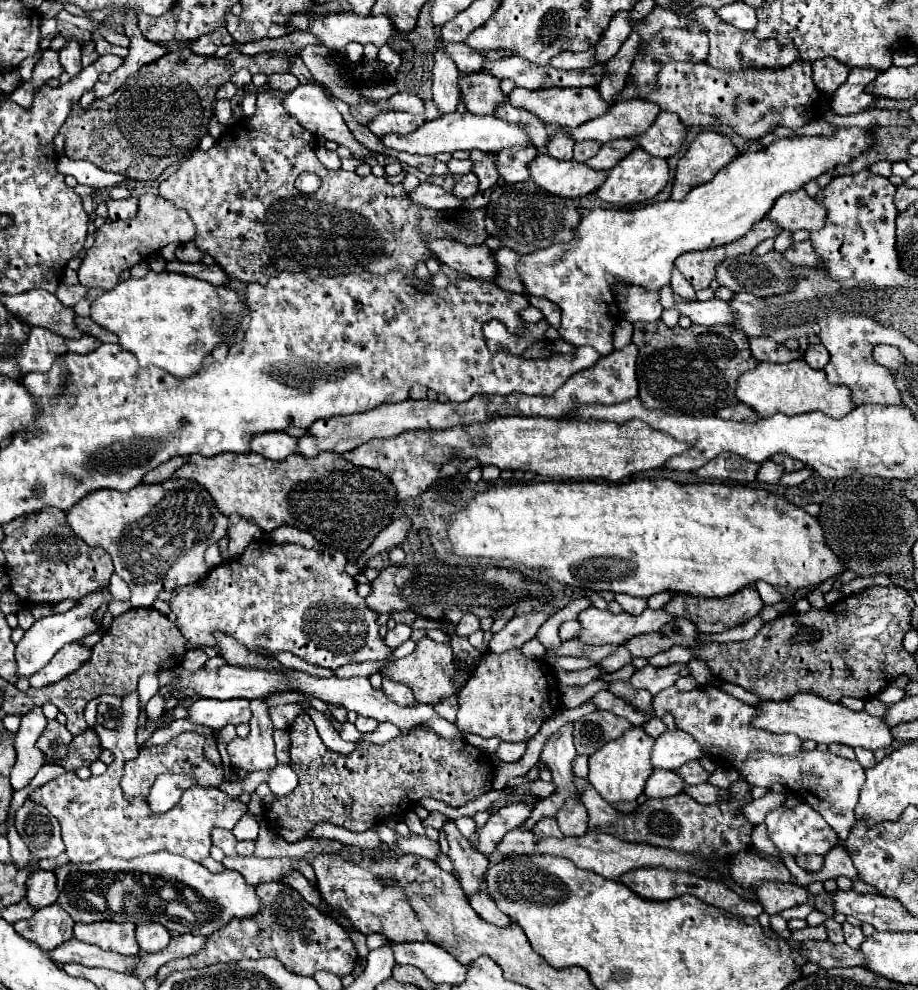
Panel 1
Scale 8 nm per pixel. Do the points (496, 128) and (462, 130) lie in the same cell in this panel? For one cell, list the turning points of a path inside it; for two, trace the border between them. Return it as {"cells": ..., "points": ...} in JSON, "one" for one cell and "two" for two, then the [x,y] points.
{"cells":"one","points":[[479,131]]}

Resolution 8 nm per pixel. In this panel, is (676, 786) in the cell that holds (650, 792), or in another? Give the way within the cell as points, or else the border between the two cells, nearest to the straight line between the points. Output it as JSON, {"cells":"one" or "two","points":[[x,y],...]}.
{"cells":"one","points":[[663,788]]}

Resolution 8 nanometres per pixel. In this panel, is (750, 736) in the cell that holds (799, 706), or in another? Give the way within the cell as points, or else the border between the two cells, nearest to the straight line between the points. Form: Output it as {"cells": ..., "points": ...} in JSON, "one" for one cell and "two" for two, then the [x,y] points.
{"cells":"two","points":[[757,706],[759,714],[753,722],[757,728],[765,729],[775,734],[794,734],[802,740]]}

